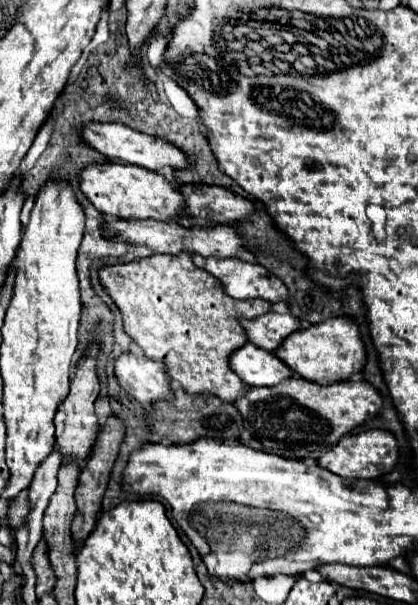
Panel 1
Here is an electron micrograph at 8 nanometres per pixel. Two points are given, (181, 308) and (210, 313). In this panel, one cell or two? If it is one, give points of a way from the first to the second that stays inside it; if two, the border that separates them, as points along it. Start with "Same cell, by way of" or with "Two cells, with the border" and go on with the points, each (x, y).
Same cell, by way of (199, 320)

